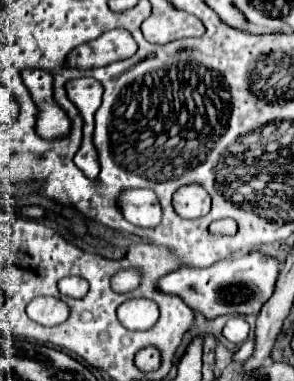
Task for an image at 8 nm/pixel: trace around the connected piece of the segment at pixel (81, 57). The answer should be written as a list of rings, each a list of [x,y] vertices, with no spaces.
[[[115,29],[115,31],[103,33],[101,39],[95,39],[91,43],[77,47],[75,51],[71,51],[67,61],[71,63],[71,67],[79,67],[79,69],[105,67],[109,63],[135,55],[135,51],[137,51],[135,47],[137,47],[137,43],[127,31]]]

